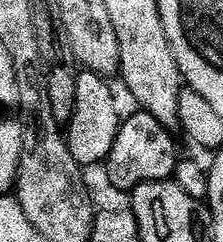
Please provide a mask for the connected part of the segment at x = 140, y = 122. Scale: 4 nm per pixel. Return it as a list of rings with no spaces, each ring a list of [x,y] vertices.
[[[135,109],[119,125],[117,141],[105,160],[107,179],[119,191],[130,193],[149,181],[168,181],[179,167],[179,147],[175,144],[172,128],[161,125],[148,111]]]

